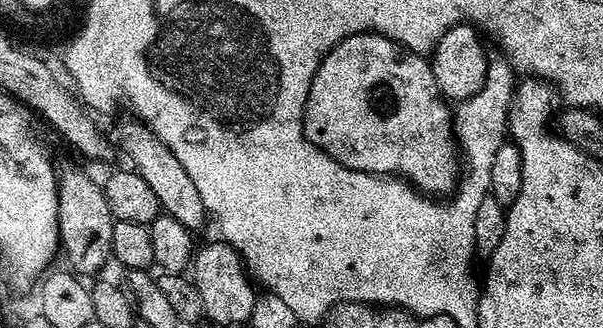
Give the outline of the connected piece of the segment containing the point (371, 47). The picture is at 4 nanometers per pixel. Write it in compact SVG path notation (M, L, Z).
M356 34L347 36L331 52L325 54L325 59L319 64L315 76L311 80L311 88L307 92L305 101L305 115L303 116L303 128L307 140L315 144L327 156L331 156L339 164L343 164L349 170L358 170L368 174L380 174L382 176L396 176L409 183L410 186L421 191L426 196L449 196L457 188L459 181L459 154L455 149L453 132L453 119L451 106L446 99L442 98L439 88L435 84L433 68L428 57L411 52L400 42L392 42L381 34Z

